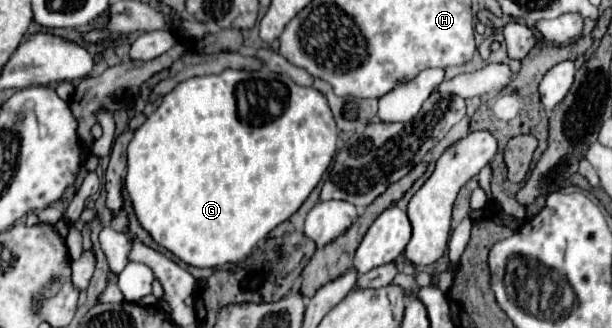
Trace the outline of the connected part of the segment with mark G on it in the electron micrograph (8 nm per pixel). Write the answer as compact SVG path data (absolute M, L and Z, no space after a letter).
M267 69L233 71L181 81L135 131L127 147L125 189L153 241L193 267L237 264L279 223L287 221L333 161L339 131L325 95Z

